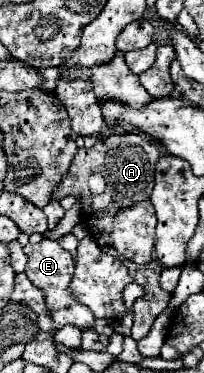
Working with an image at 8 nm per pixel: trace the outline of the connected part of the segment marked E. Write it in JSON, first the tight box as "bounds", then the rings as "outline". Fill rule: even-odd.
{"bounds":[24,239,94,329],"outline":[[[42,239],[36,245],[28,243],[24,247],[24,253],[28,255],[26,275],[28,275],[28,279],[36,287],[40,287],[44,291],[46,303],[48,303],[48,309],[50,309],[50,313],[54,317],[56,327],[60,329],[66,323],[74,323],[72,317],[82,319],[82,329],[92,327],[90,323],[94,323],[94,315],[90,313],[90,309],[84,307],[84,305],[80,305],[80,303],[76,303],[76,299],[72,299],[72,291],[70,291],[70,281],[72,281],[72,275],[74,275],[74,259],[72,259],[72,255],[66,249],[62,249],[58,245],[58,241],[54,241],[54,239]]]}

